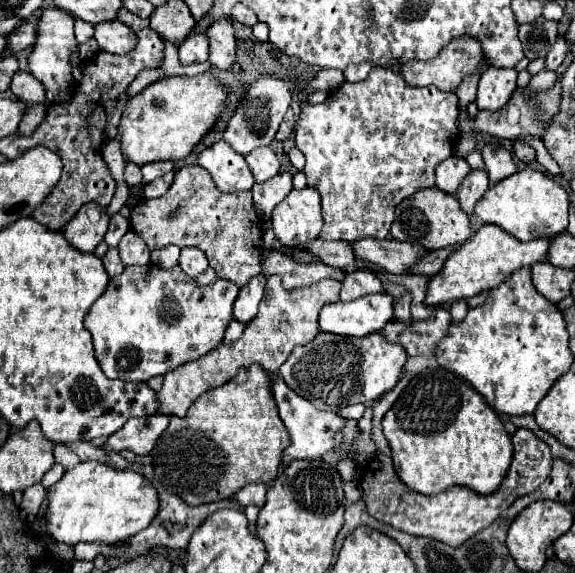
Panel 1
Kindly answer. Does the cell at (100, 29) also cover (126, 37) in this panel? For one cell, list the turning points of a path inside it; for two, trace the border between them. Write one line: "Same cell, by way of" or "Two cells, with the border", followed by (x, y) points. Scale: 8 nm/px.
Same cell, by way of (115, 39)

